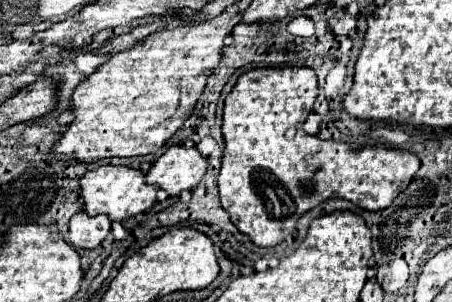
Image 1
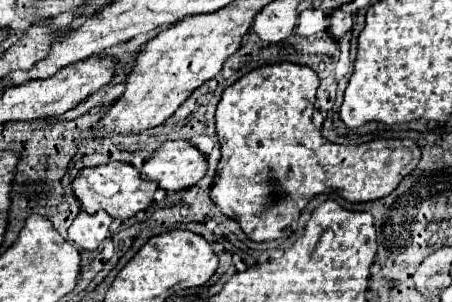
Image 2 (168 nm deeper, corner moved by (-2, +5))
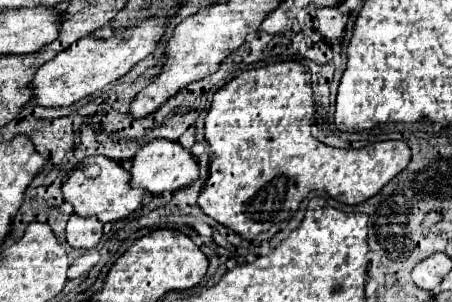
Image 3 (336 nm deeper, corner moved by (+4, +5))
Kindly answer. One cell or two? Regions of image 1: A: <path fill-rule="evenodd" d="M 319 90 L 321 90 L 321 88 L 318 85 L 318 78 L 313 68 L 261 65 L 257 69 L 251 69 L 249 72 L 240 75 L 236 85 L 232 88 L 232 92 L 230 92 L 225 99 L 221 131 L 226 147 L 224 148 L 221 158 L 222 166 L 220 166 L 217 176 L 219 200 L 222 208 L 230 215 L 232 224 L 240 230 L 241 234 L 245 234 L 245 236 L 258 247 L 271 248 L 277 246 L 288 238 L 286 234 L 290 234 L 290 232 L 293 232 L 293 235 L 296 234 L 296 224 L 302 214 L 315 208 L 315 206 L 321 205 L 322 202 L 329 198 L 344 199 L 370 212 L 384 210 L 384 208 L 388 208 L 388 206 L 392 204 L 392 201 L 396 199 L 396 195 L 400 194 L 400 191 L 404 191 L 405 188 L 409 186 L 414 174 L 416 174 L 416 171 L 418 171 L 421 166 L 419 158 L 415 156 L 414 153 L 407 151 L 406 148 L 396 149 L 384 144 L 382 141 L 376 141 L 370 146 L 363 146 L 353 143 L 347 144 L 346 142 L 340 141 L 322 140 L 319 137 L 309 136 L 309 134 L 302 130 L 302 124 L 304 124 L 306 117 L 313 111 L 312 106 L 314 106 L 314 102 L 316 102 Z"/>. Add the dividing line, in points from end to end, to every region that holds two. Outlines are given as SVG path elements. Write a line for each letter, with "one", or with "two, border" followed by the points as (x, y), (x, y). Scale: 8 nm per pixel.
A: one

